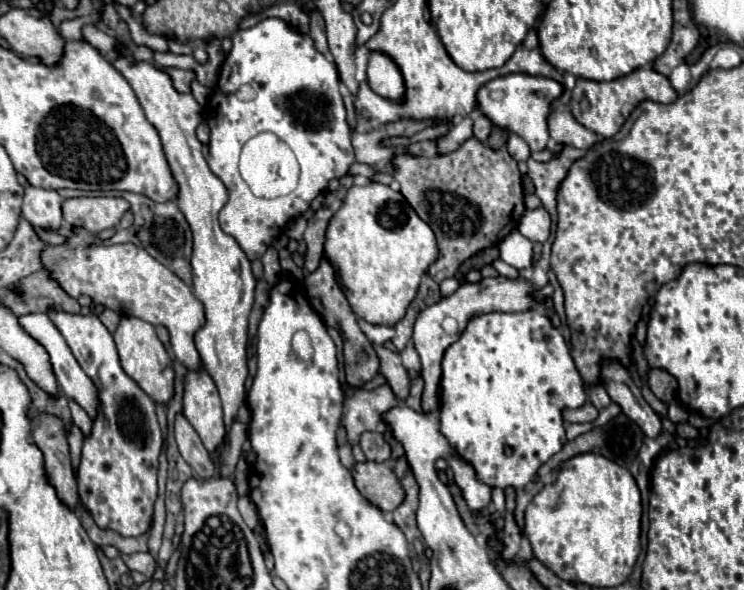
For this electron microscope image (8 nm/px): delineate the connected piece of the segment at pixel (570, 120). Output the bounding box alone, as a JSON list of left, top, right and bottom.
[547,111,599,149]

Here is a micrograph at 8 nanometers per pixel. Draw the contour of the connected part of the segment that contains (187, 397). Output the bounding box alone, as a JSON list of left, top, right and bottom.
[183,369,225,453]

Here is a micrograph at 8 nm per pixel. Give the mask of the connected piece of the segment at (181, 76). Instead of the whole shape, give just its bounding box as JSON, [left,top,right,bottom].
[163,67,195,93]

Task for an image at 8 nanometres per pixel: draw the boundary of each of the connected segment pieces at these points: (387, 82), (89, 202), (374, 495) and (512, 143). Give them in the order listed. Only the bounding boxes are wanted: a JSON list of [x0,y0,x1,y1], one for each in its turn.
[[367,51,405,103],[63,197,129,233],[351,463,403,513],[507,133,531,161]]

